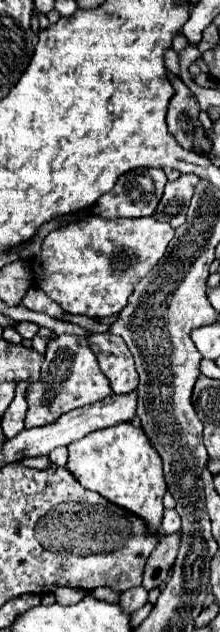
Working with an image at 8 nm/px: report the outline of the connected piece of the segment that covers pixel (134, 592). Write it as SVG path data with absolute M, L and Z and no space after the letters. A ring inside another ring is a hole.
M137 586L137 588L131 588L129 592L123 592L121 594L121 608L127 612L127 614L133 614L135 610L139 610L143 604L147 602L147 590L143 586Z

